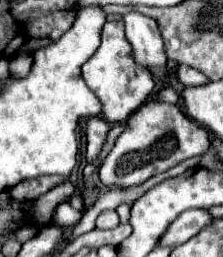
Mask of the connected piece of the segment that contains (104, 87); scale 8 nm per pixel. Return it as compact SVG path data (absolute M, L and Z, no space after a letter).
M121 20L105 22L103 32L101 32L101 44L97 52L81 66L81 74L83 74L85 84L101 98L103 116L109 124L127 122L129 116L137 112L137 108L147 104L147 98L153 94L153 88L155 88L153 76L133 62L131 44L125 38Z

